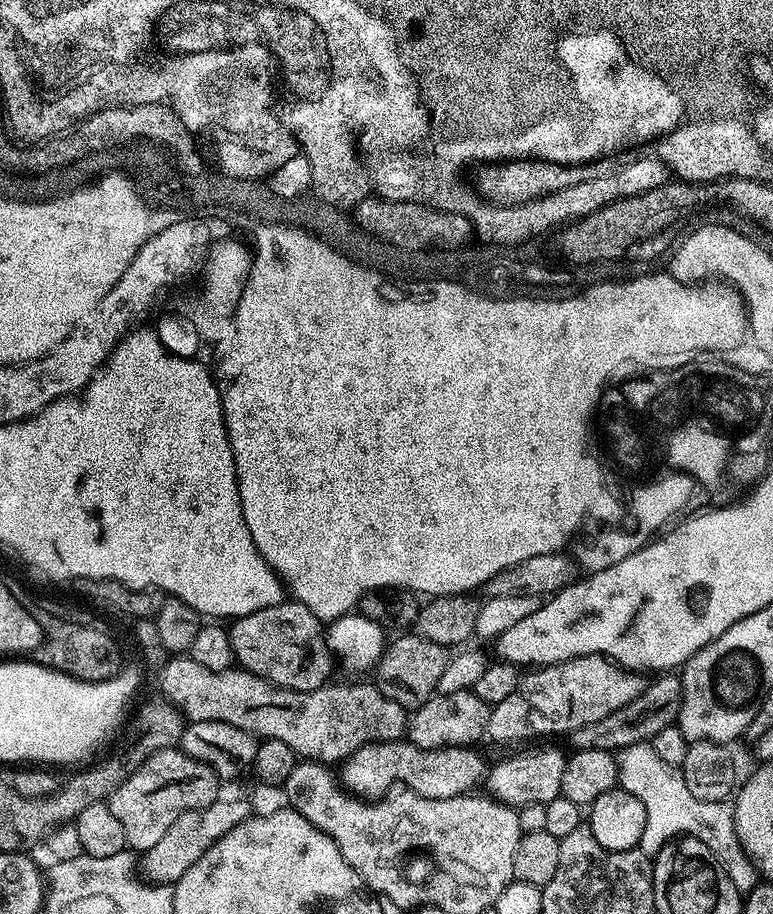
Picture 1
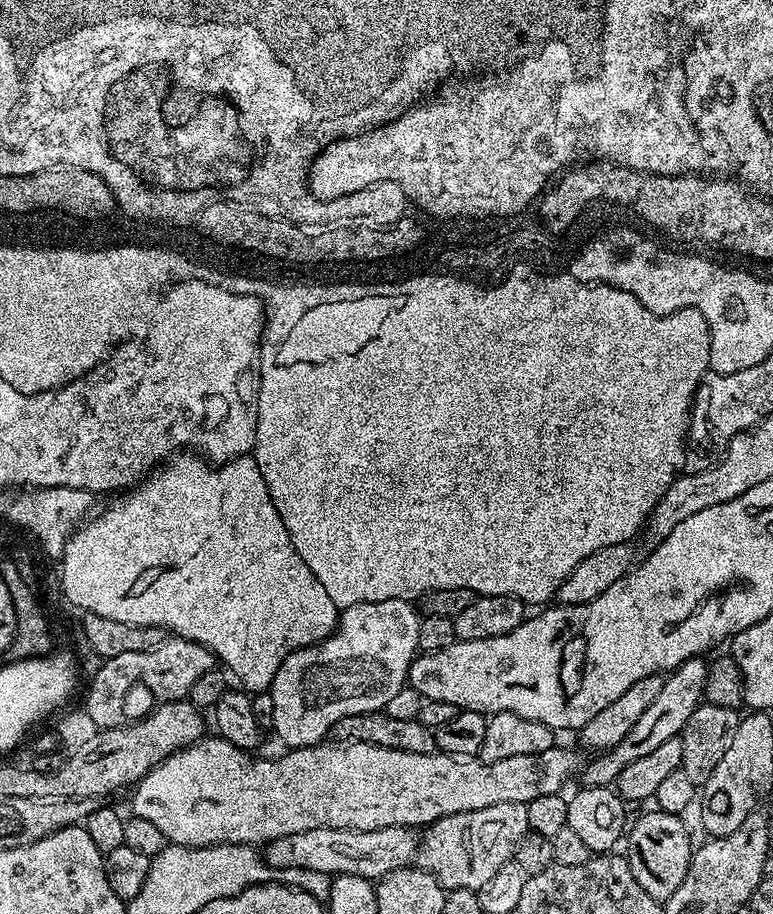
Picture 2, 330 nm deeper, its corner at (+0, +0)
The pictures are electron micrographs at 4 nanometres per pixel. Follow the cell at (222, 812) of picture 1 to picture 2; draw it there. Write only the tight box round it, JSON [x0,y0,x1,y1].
[266,827,418,881]

